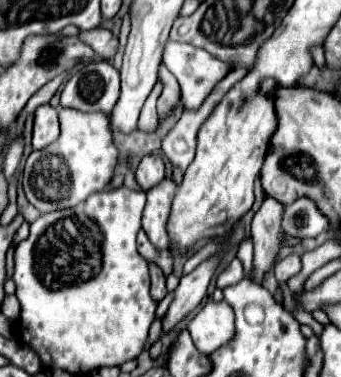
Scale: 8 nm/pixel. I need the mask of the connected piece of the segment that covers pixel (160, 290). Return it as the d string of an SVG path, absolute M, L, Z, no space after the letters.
M149 265L149 271L151 271L151 299L153 301L161 301L165 295L167 295L167 287L165 287L165 277L161 275L161 271L157 271L157 267Z

